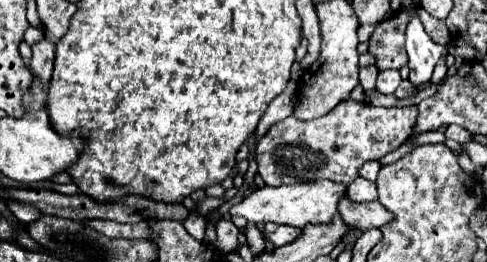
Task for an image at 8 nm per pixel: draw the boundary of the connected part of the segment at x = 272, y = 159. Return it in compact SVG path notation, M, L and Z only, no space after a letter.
M344 100L324 118L300 120L294 114L276 122L256 146L258 174L268 186L332 180L350 186L366 160L380 160L406 142L418 118L418 106L376 108L368 102Z

